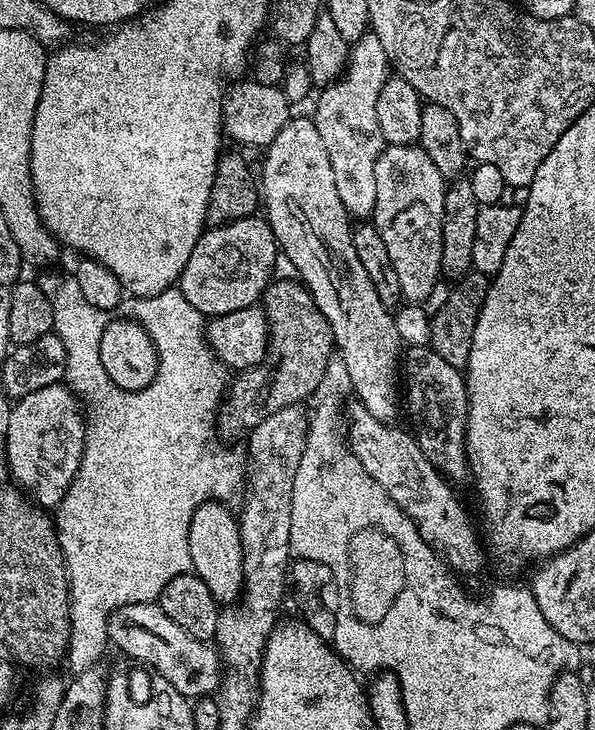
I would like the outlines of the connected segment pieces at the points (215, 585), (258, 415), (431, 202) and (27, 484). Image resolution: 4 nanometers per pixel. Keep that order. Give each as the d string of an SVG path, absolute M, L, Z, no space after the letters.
M209 502L198 506L198 510L194 510L194 518L190 522L190 538L188 539L192 571L198 578L202 578L202 582L206 582L210 586L214 598L224 606L231 605L235 601L232 599L235 597L237 599L244 587L244 555L242 554L240 522L234 512L228 508L231 507L224 502Z
M273 279L264 289L262 307L268 319L268 351L264 363L243 369L237 375L240 377L231 381L218 413L218 432L224 438L243 437L270 414L307 401L325 374L334 349L330 326L299 279Z
M389 144L380 153L374 166L374 190L376 205L370 220L378 230L382 242L386 242L386 251L390 253L390 262L398 274L401 297L409 305L420 306L424 299L436 288L436 279L441 279L440 263L442 262L442 214L444 213L444 190L446 178L430 162L430 154L416 144Z
M59 384L19 397L7 430L7 460L13 481L39 506L54 508L78 474L84 453L86 412L71 388Z

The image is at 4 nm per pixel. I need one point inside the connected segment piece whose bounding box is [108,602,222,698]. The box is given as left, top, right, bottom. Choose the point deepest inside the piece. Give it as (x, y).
(151, 640)

